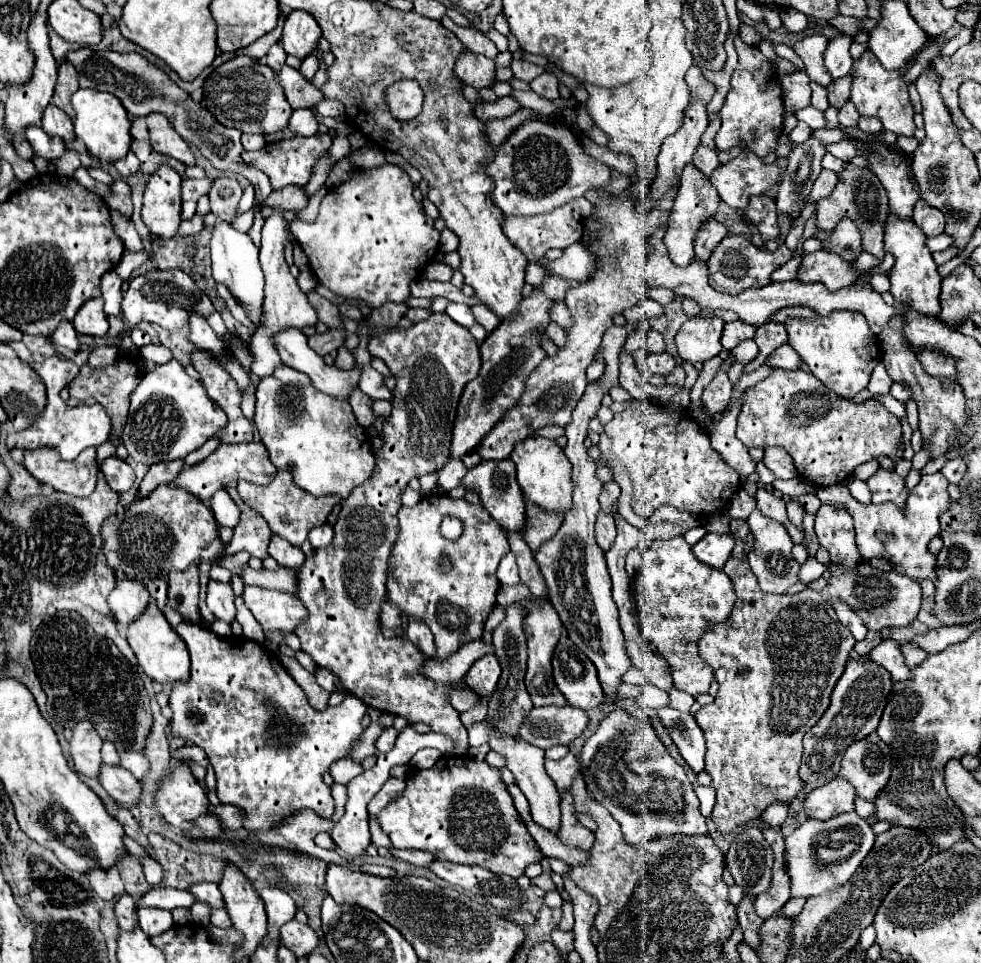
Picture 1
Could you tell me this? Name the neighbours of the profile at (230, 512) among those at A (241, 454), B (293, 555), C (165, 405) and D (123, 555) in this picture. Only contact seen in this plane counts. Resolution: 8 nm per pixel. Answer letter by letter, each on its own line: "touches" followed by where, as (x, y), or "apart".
A: touches (213, 494)
B: apart
C: apart
D: touches (213, 514)

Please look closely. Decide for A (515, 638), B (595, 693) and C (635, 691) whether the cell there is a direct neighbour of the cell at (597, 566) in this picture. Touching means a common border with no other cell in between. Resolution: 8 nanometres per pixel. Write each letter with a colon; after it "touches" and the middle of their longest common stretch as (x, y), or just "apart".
A: apart
B: touches (590, 660)
C: touches (617, 690)

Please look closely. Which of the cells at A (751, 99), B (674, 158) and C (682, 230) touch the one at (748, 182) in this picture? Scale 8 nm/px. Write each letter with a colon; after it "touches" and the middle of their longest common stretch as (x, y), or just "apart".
A: touches (753, 152)
B: apart
C: touches (714, 188)

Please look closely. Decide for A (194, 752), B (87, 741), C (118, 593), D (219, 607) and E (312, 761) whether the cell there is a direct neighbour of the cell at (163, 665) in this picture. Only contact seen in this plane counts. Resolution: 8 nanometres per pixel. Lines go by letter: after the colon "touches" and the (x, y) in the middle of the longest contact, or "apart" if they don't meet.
A: apart
B: apart
C: touches (140, 613)
D: apart
E: touches (189, 659)

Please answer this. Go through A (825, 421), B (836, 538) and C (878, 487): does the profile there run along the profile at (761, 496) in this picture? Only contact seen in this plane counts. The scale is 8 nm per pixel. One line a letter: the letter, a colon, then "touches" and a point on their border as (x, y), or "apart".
A: apart
B: apart
C: apart

